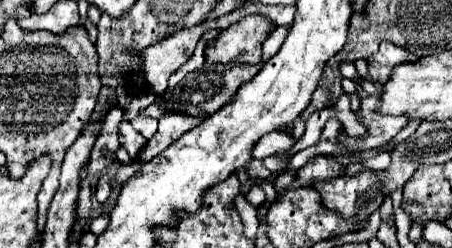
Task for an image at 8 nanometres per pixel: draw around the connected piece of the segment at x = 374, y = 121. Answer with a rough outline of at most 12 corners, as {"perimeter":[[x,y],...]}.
{"perimeter":[[380,97],[360,99],[360,123],[370,129],[362,141],[344,137],[348,149],[364,151],[392,141],[408,117],[376,113]]}

